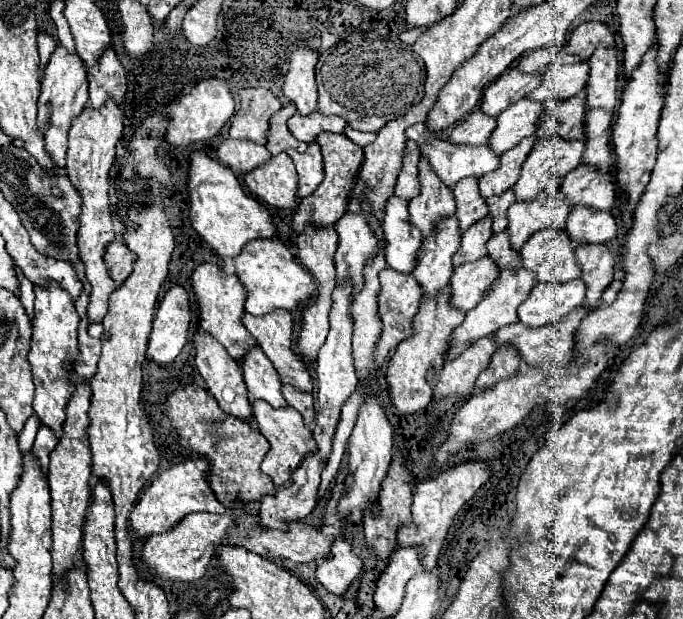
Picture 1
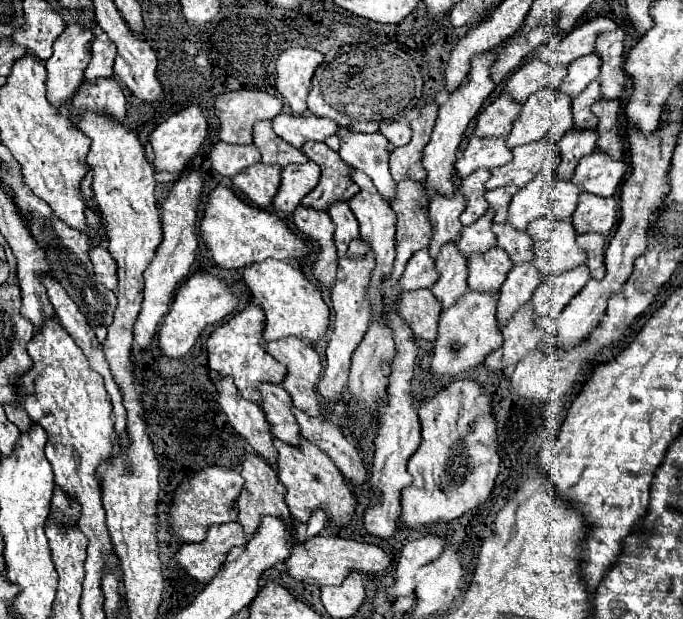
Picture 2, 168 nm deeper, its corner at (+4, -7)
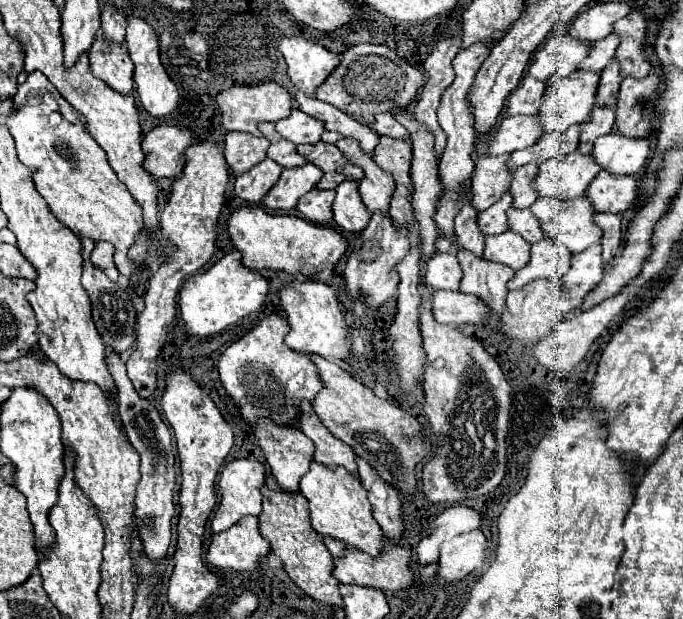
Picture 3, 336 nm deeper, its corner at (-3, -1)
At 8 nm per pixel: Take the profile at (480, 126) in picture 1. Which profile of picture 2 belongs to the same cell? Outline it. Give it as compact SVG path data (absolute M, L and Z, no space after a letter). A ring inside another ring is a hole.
M499 96L493 104L489 104L481 114L475 126L477 138L489 136L507 136L511 128L511 120L515 120L521 112L521 102L511 96Z

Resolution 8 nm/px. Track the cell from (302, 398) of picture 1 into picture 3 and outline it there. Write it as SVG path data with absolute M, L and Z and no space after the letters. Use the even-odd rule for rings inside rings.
M356 454L356 464L358 464L358 476L362 480L362 486L368 492L368 500L372 504L372 512L376 522L380 524L384 536L390 540L398 540L402 536L402 522L400 522L400 494L382 480L382 476L364 460Z

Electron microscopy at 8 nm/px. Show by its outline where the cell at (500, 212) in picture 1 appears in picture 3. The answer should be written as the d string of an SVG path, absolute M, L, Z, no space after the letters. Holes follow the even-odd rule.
M528 164L518 168L512 174L512 182L510 182L510 194L514 198L514 208L528 208L534 200L536 200L536 192L532 190L530 182L536 176L538 166L536 164Z

